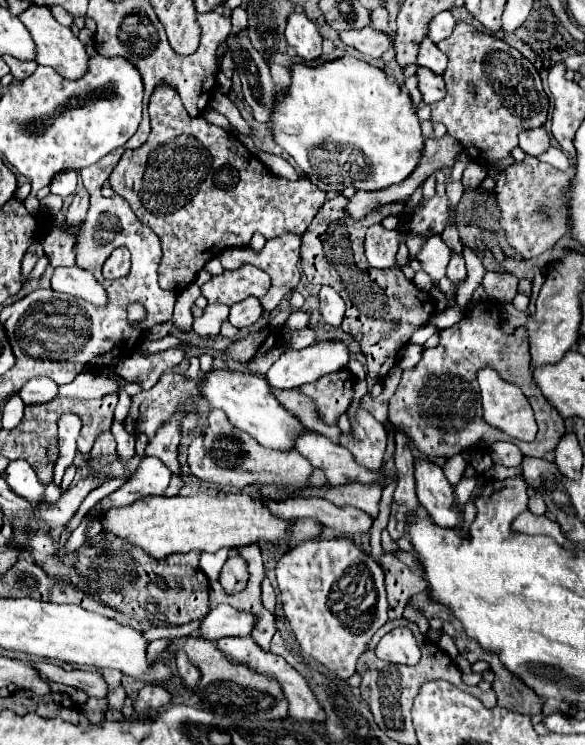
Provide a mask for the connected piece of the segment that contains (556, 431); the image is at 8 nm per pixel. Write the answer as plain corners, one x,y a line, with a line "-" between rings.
543,395
539,399
531,399
531,401
533,401
531,407
535,411
535,419
539,425
537,439
531,443
515,439
515,443
527,457
545,457
547,453
551,453
555,449
559,437
565,433
565,423
563,423
561,415
545,401

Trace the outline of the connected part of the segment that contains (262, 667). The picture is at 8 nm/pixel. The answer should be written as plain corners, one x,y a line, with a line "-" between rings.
227,637
227,639
219,639
217,641
217,647
221,647
221,653
225,653
225,657
233,659
233,663
241,663
241,665
247,665
251,671
257,671
273,681
277,681
281,685
281,691
285,695
285,699
289,701
289,717
295,719
295,721
307,721
311,723
313,721
325,721
325,713
323,713
323,707
317,703
313,691
309,689
307,681
279,655
273,655
269,651
263,651
251,637

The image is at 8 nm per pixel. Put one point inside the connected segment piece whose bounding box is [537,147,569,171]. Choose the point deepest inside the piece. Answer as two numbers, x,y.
553,156

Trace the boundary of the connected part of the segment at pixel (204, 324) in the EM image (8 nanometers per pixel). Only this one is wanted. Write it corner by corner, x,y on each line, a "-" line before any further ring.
207,305
203,315
199,319
195,319
193,329
199,335
217,337
219,331
221,331
223,321
227,321
227,317
229,317
229,307
225,307
225,305

